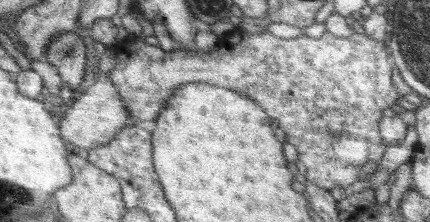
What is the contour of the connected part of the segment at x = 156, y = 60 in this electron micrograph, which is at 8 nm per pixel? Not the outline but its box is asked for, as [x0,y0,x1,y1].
[108,29,403,191]

